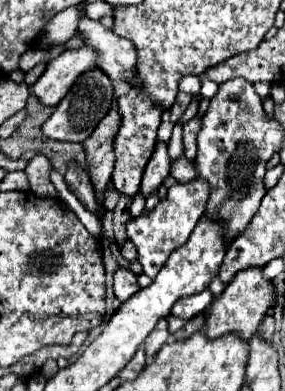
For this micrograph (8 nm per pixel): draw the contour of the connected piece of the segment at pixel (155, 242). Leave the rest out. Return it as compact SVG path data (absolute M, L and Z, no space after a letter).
M196 177L190 183L174 183L172 187L168 187L166 197L160 199L152 211L142 211L142 215L132 217L128 221L128 225L126 225L128 239L136 245L138 261L150 279L154 279L160 273L168 255L176 247L180 247L188 241L192 229L196 227L196 221L206 211L208 197L210 197L210 185L204 185L204 179L200 179L200 177Z

